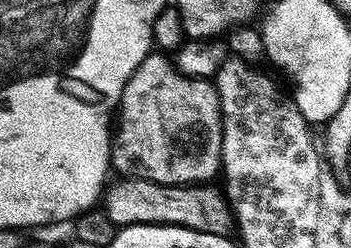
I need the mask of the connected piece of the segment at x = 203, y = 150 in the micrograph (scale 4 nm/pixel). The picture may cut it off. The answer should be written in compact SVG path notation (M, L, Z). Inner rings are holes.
M149 53L144 56L142 65L134 69L130 81L122 89L118 118L114 123L114 134L112 137L111 166L120 170L119 174L124 177L139 177L149 179L155 183L165 183L167 187L179 187L181 185L200 185L205 181L212 181L212 178L221 174L220 158L222 157L222 121L220 120L220 98L216 92L216 85L212 79L195 79L193 75L184 75L177 70L175 64L164 53Z

